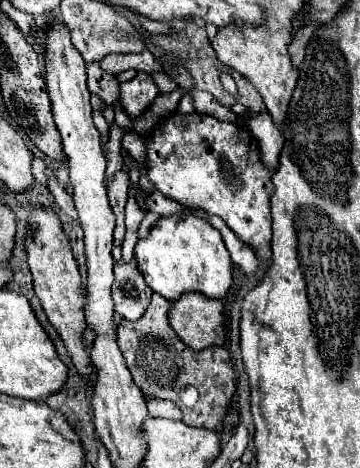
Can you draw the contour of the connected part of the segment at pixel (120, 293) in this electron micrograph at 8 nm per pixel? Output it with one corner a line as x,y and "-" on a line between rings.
137,260
115,264
115,282
111,288
111,298
115,302
115,314
125,320
137,320
149,306
153,290
137,272

